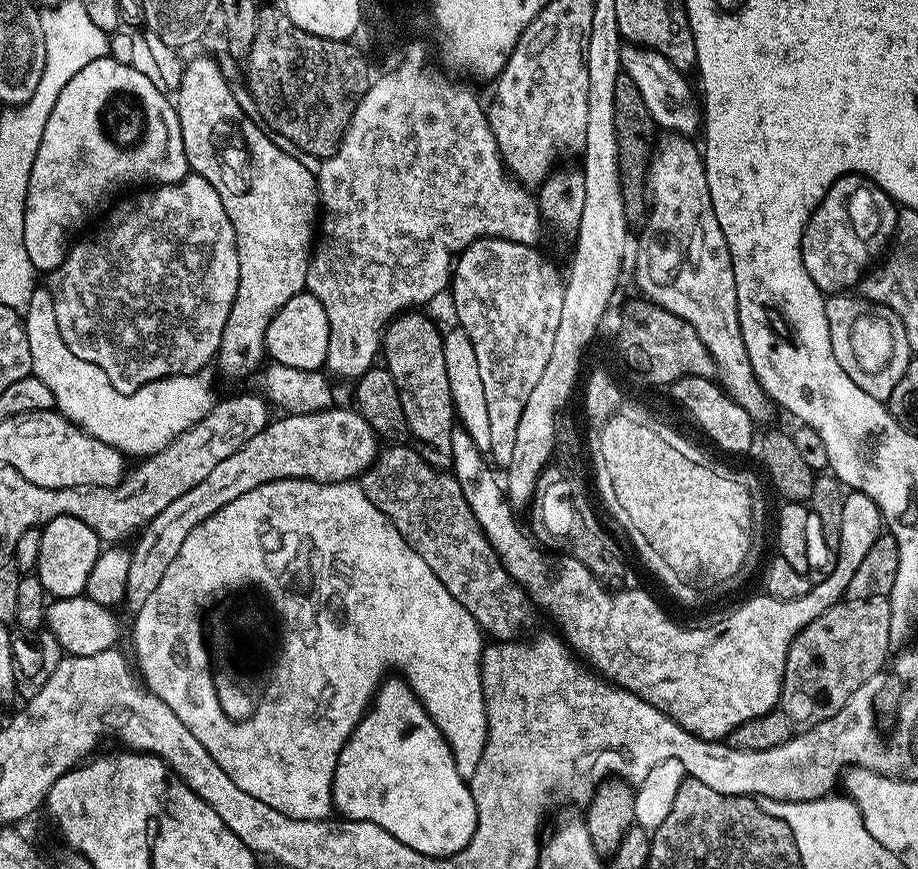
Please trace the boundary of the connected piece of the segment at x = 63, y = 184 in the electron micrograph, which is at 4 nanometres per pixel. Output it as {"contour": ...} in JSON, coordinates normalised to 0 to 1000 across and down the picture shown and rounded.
{"contour":[[[120,63],[111,64],[100,74],[96,74],[76,90],[71,102],[63,109],[63,115],[54,130],[53,139],[50,140],[49,155],[46,157],[45,168],[41,169],[40,184],[37,186],[36,196],[33,197],[33,209],[31,221],[31,242],[28,245],[28,257],[26,260],[26,282],[28,292],[33,292],[35,307],[44,315],[56,315],[74,295],[74,287],[78,270],[92,258],[92,247],[99,239],[105,239],[109,230],[118,226],[126,216],[126,212],[153,212],[148,214],[175,214],[178,212],[192,212],[197,205],[206,201],[205,183],[203,173],[196,165],[196,137],[186,119],[179,120],[180,107],[172,100],[169,91],[161,92],[158,86],[144,78],[142,74],[129,71]]]}

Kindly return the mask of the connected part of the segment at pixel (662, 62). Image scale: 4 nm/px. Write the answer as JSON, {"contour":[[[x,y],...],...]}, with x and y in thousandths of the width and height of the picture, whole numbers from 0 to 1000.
{"contour":[[[681,52],[675,60],[676,82],[684,87],[695,104],[704,120],[708,133],[718,148],[735,155],[753,158],[764,148],[765,127],[761,114],[754,106],[748,87],[742,79],[733,76],[721,62],[698,55],[694,52]]]}

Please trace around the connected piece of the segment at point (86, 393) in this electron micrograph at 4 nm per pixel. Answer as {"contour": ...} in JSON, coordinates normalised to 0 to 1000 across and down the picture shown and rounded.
{"contour":[[[41,329],[33,338],[33,348],[24,356],[28,394],[33,394],[35,432],[50,440],[59,456],[60,473],[94,499],[124,513],[136,526],[156,527],[176,518],[194,499],[211,490],[231,471],[231,437],[221,427],[205,433],[182,433],[163,440],[145,451],[126,451],[124,444],[98,417],[76,407],[76,398],[68,394],[63,365],[59,362],[59,343],[50,329]]]}

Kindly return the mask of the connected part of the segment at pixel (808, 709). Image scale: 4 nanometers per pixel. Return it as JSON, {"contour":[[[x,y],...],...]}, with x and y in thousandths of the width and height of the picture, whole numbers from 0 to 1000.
{"contour":[[[966,686],[939,688],[930,690],[920,688],[914,695],[904,697],[887,716],[882,716],[861,739],[861,748],[856,753],[854,779],[850,791],[847,815],[854,819],[863,835],[879,840],[891,835],[891,831],[900,831],[900,826],[908,826],[917,812],[948,780],[959,778],[959,768],[968,763],[967,749],[973,745],[969,739],[969,693]]]}

